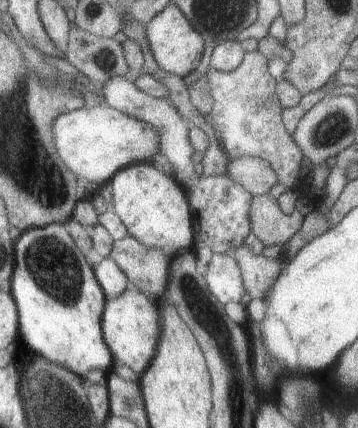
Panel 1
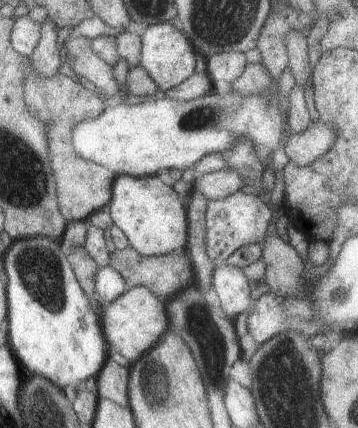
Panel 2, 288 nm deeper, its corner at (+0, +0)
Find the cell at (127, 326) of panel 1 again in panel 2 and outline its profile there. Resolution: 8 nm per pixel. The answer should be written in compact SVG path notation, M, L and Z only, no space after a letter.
M145 286L131 288L127 294L123 294L111 306L105 308L103 328L105 328L105 336L109 340L109 350L119 352L125 360L135 364L141 356L145 356L151 350L151 346L165 332L165 328L167 328L165 306L149 288L145 288Z

